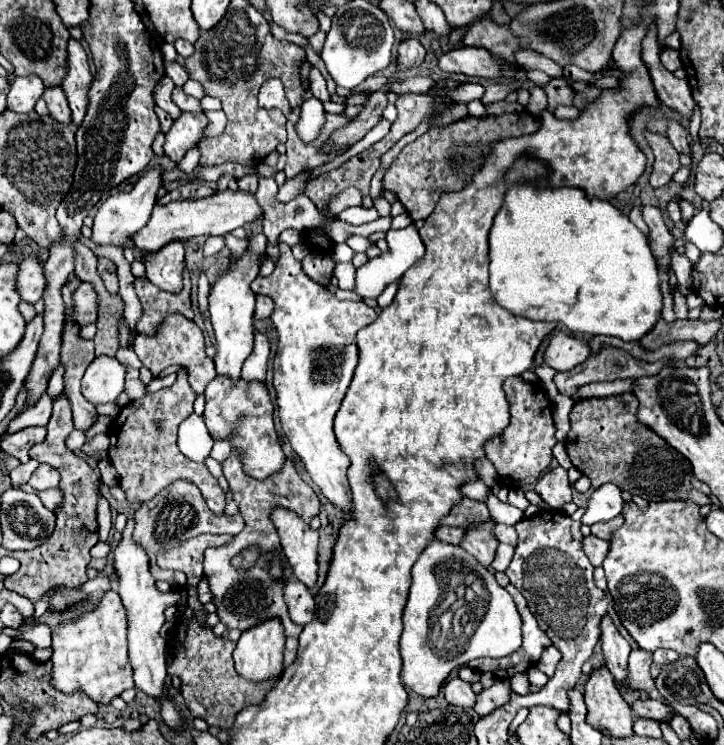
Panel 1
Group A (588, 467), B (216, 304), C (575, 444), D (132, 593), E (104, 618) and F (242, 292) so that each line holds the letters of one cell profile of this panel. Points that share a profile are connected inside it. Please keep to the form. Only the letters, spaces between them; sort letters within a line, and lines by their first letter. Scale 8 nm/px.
A C
B F
D
E

